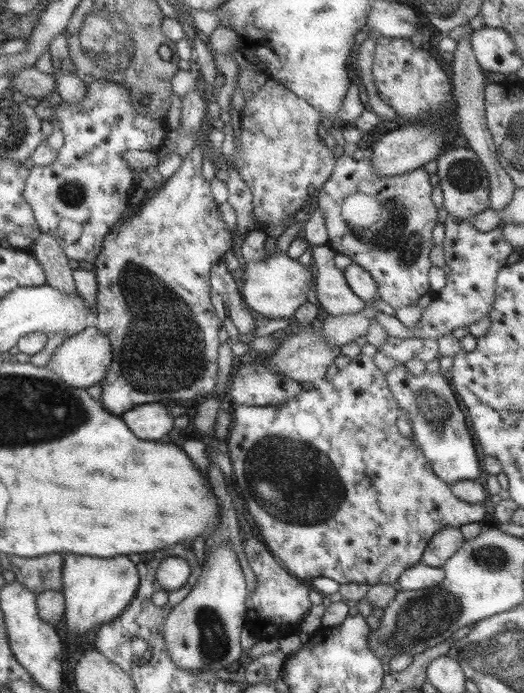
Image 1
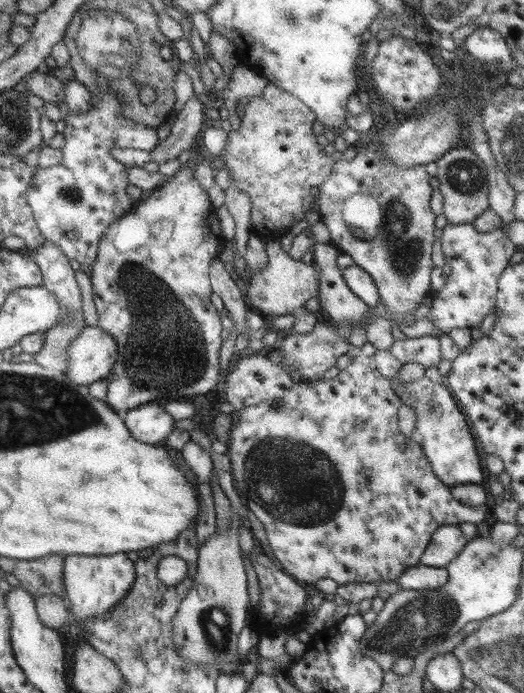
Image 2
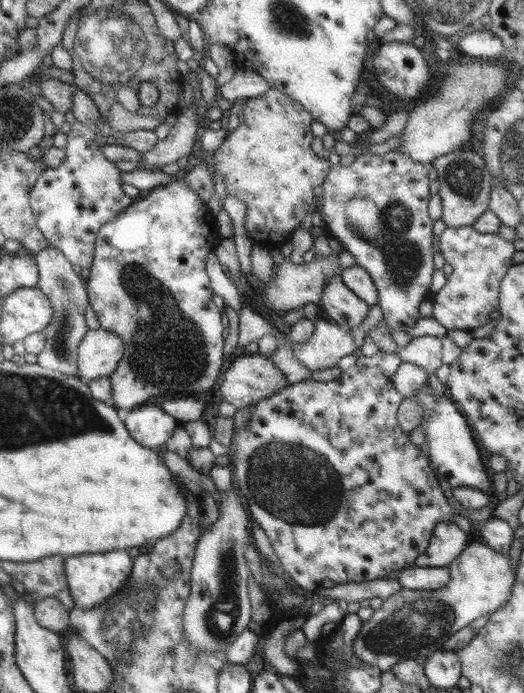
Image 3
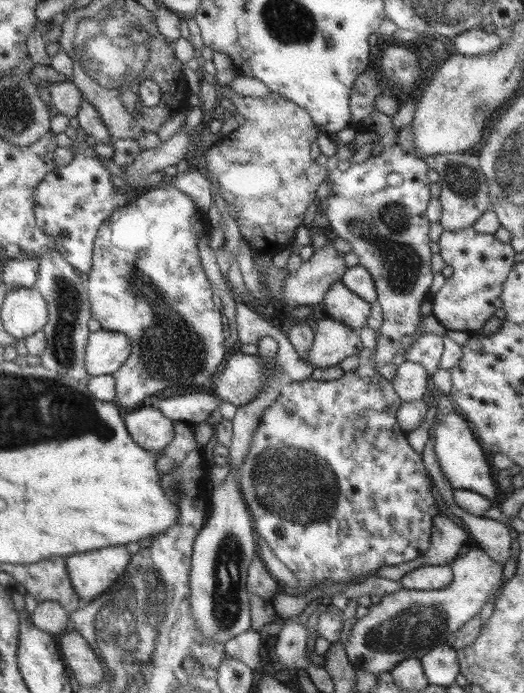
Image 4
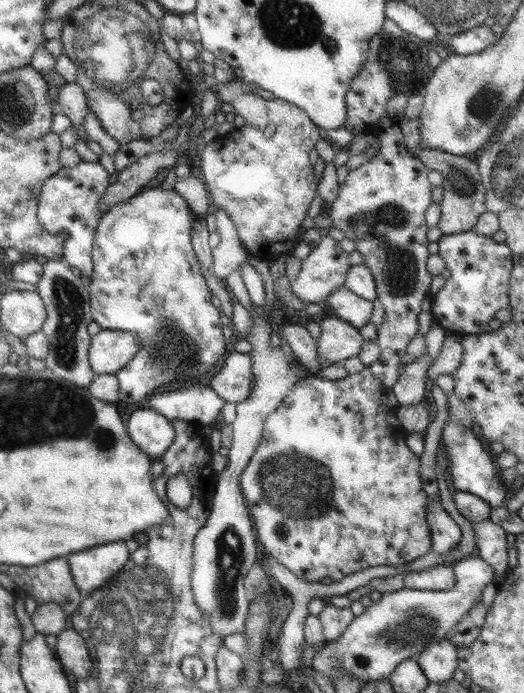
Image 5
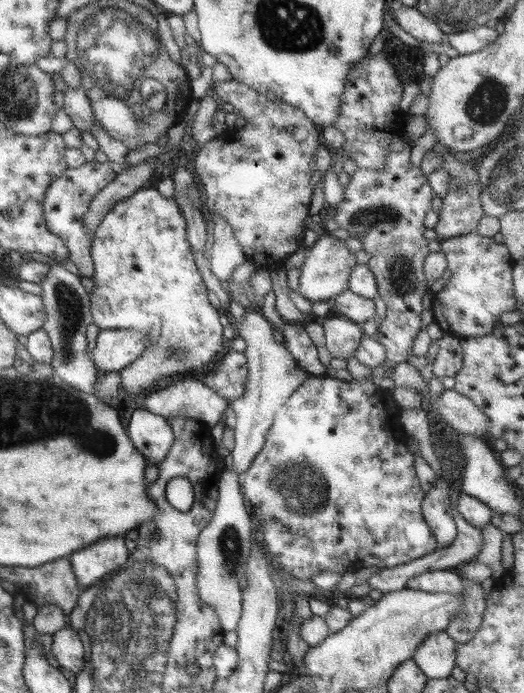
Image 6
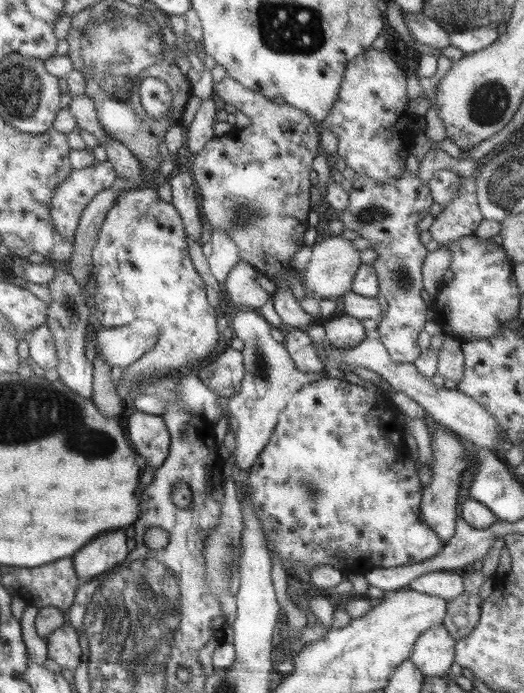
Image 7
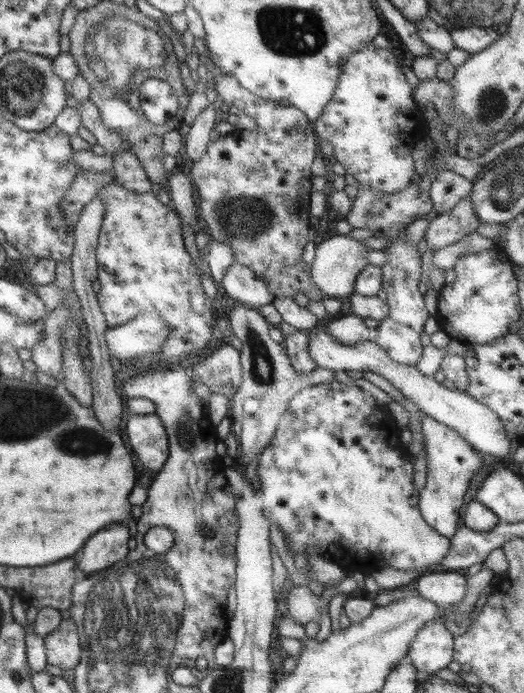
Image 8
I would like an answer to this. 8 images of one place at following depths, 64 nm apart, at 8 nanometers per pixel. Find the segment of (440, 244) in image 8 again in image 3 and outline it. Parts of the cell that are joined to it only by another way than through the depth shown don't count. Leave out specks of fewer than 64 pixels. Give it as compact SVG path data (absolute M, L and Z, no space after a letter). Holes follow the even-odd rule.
M457 150L434 158L432 167L437 171L438 195L442 204L441 220L445 226L457 228L472 225L487 209L492 178L485 170L483 157L475 151Z

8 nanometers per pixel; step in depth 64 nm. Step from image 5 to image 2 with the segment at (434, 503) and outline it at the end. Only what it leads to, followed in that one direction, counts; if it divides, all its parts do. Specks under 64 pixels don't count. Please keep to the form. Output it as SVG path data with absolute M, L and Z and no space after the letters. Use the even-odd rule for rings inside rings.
M458 525L438 526L433 531L425 550L421 553L418 564L446 568L447 564L461 552L465 543L465 537L463 537Z

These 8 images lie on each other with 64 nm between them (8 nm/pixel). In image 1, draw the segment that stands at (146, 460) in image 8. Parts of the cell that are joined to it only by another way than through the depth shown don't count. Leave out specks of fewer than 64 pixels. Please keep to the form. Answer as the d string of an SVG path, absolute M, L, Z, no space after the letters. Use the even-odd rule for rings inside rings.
M161 403L134 406L120 416L133 435L141 440L159 441L173 429L173 417Z

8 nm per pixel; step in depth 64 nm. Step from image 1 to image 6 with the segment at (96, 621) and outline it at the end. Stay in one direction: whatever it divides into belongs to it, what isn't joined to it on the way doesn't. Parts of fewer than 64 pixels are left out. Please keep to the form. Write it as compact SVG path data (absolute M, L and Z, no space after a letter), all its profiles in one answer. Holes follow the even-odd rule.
M124 536L101 538L101 542L93 542L93 546L77 550L67 557L81 589L125 564L129 552L123 543L123 538Z

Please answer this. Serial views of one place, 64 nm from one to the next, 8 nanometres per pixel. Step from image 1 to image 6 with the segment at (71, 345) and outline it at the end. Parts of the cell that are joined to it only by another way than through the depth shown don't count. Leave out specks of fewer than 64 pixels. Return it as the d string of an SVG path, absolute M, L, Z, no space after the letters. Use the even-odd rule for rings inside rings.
M111 329L97 334L92 353L95 370L121 371L148 349L145 330Z

